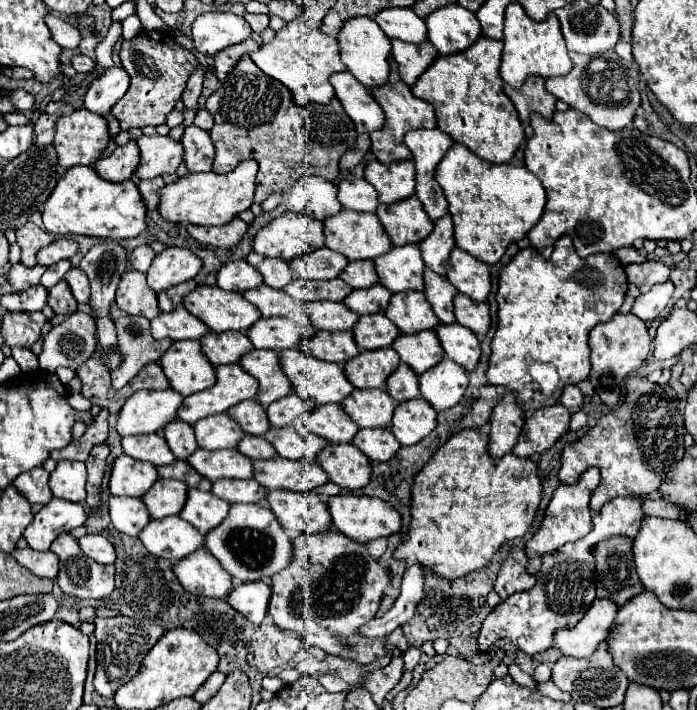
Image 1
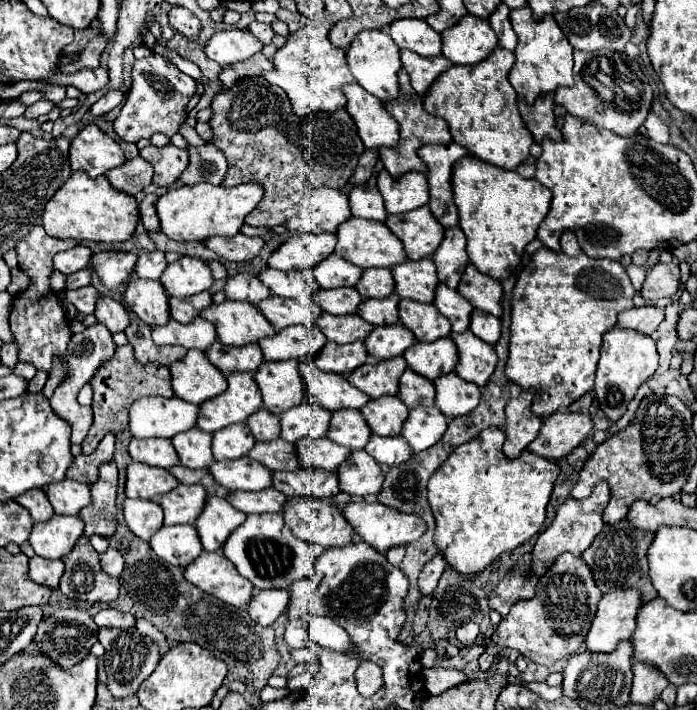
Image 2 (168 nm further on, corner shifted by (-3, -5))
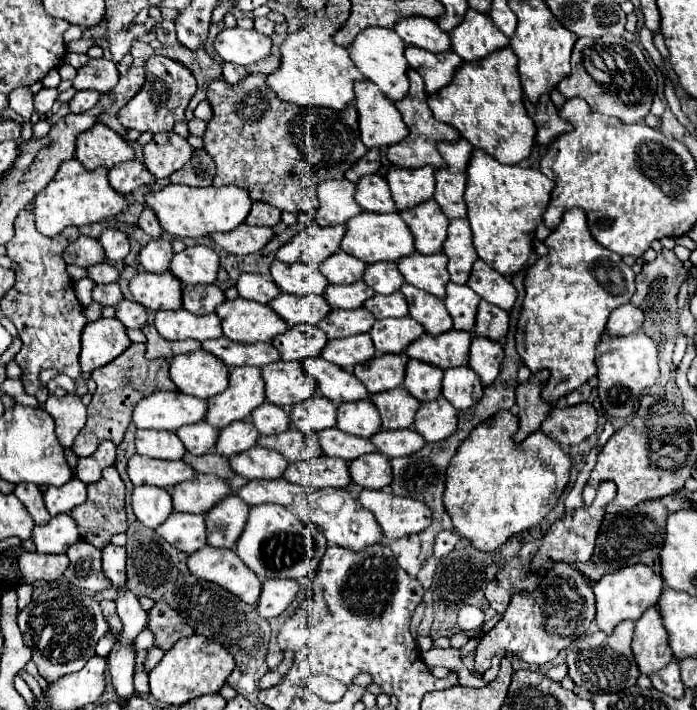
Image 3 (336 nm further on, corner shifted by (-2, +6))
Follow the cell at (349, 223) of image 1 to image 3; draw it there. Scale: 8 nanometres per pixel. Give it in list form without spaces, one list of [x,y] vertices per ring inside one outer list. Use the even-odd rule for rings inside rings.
[[[360,212],[360,214],[352,216],[352,220],[348,220],[346,234],[342,238],[340,248],[358,260],[364,260],[366,264],[374,264],[374,262],[382,262],[382,260],[396,262],[398,258],[414,252],[414,238],[398,212],[394,212],[394,214]]]

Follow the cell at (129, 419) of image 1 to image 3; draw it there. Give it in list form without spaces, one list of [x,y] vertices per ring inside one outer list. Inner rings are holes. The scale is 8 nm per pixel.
[[[152,392],[134,406],[132,422],[138,428],[176,432],[180,426],[196,424],[206,416],[208,404],[202,398],[182,392]]]

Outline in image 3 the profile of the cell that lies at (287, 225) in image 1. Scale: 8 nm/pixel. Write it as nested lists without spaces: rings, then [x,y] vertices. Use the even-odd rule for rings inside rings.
[[[310,222],[302,232],[290,238],[284,246],[278,248],[276,258],[282,262],[304,262],[312,268],[318,268],[330,254],[340,248],[340,240],[346,232],[346,226],[328,226],[322,228],[316,222]]]

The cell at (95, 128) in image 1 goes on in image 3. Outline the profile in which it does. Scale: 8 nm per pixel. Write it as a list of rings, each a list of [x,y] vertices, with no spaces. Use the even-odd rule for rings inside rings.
[[[96,122],[90,130],[82,132],[76,140],[76,158],[84,168],[94,170],[96,166],[112,168],[118,162],[132,160],[132,146],[106,124]]]

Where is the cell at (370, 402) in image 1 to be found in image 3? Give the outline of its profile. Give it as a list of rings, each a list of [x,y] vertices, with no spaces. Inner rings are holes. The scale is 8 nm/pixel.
[[[402,386],[396,390],[372,394],[372,402],[380,412],[384,430],[410,428],[412,416],[416,414],[416,408],[420,406],[420,402],[412,394],[408,394],[408,390]]]

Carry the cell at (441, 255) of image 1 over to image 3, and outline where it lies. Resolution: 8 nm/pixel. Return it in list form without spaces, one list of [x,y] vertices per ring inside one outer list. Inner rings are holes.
[[[450,220],[448,238],[442,252],[448,256],[450,280],[456,284],[466,284],[472,264],[478,258],[472,244],[472,230],[468,220]]]

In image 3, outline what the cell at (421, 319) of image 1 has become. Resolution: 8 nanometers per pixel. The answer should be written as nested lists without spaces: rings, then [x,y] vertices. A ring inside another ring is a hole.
[[[402,284],[400,292],[406,296],[410,316],[424,326],[428,334],[442,334],[452,328],[452,318],[444,302],[412,284]]]

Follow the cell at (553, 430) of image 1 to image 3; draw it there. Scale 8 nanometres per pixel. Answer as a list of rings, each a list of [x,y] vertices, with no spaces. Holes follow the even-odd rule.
[[[576,404],[566,408],[552,408],[548,418],[542,422],[542,432],[558,442],[562,448],[580,444],[596,432],[598,414],[592,404]]]

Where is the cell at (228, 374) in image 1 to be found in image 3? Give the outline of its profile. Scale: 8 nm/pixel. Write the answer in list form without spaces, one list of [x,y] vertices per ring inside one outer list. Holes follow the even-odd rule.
[[[240,366],[230,372],[228,388],[208,398],[206,422],[210,426],[220,430],[234,420],[246,420],[266,400],[260,368]]]

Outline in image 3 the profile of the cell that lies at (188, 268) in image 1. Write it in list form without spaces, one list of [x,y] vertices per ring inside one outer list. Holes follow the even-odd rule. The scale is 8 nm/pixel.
[[[190,246],[174,254],[170,272],[184,284],[212,284],[218,272],[218,254],[208,246]]]

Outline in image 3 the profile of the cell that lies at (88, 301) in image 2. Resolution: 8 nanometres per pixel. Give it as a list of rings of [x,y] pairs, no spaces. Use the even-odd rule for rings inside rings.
[[[96,284],[92,288],[92,300],[104,306],[112,306],[116,304],[116,300],[122,300],[122,292],[118,288],[118,284]]]

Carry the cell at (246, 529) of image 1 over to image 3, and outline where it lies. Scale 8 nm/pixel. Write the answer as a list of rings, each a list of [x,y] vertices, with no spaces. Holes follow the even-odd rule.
[[[260,504],[250,508],[250,516],[240,534],[240,540],[236,542],[234,552],[260,578],[296,580],[316,572],[320,564],[320,542],[322,542],[322,556],[324,556],[328,544],[324,540],[324,534],[320,538],[320,530],[314,524],[300,522],[288,508],[280,504]]]

